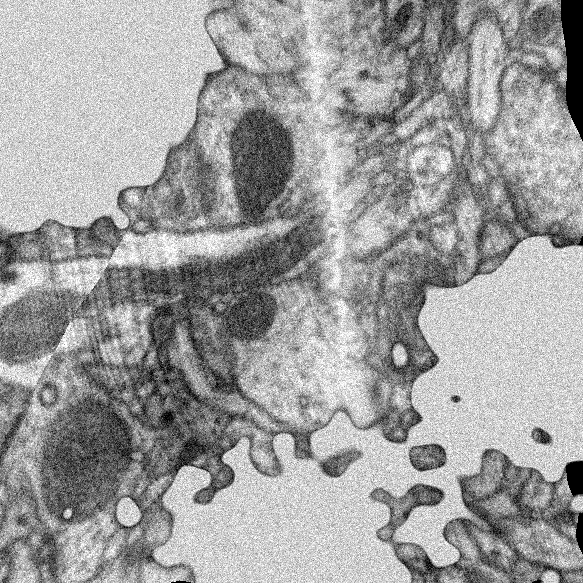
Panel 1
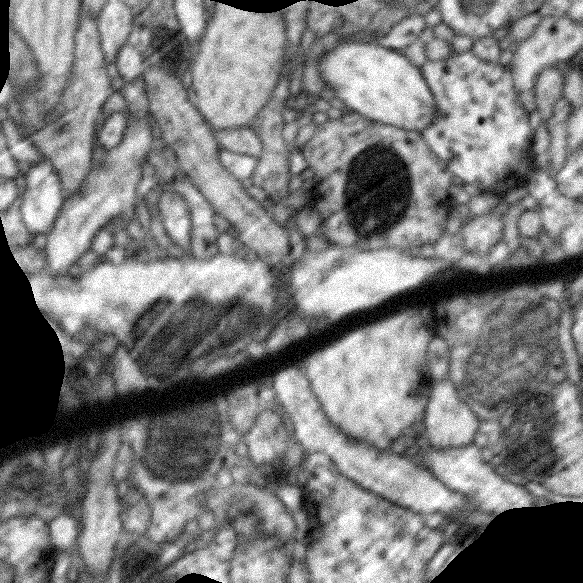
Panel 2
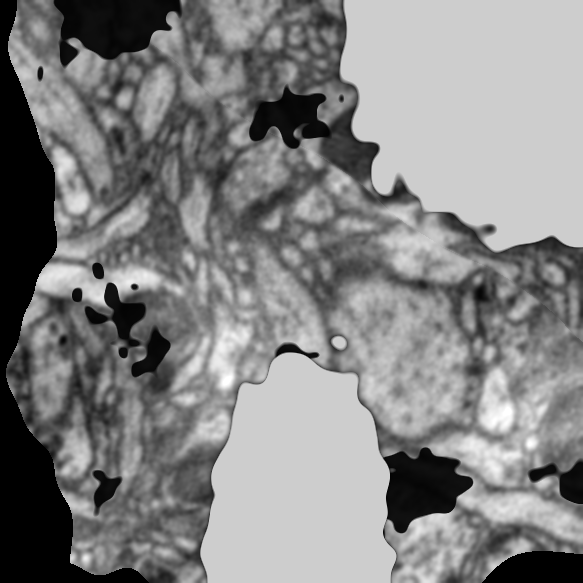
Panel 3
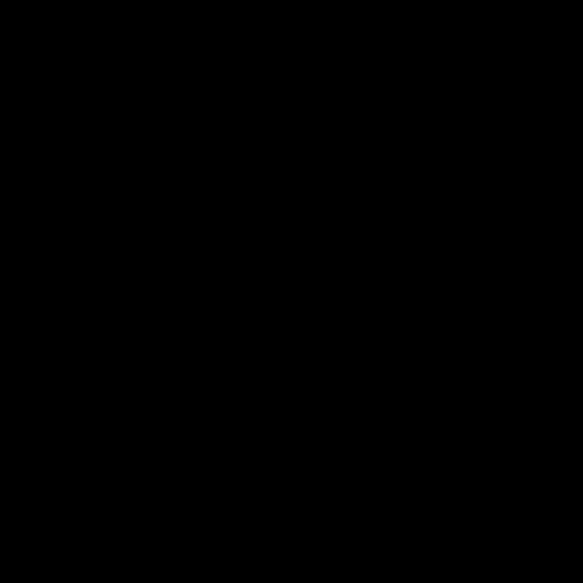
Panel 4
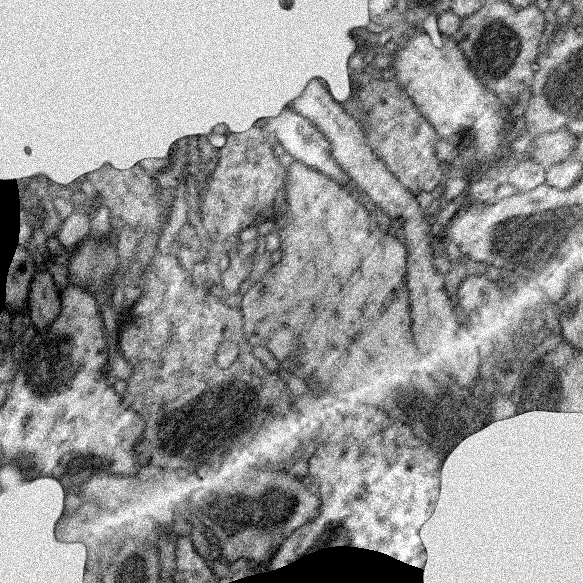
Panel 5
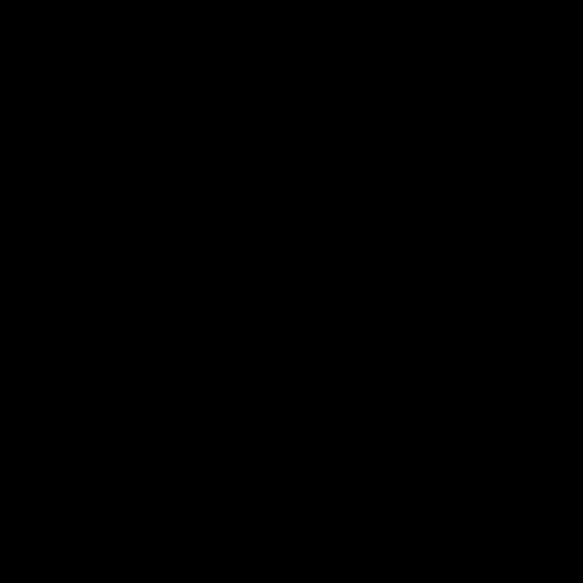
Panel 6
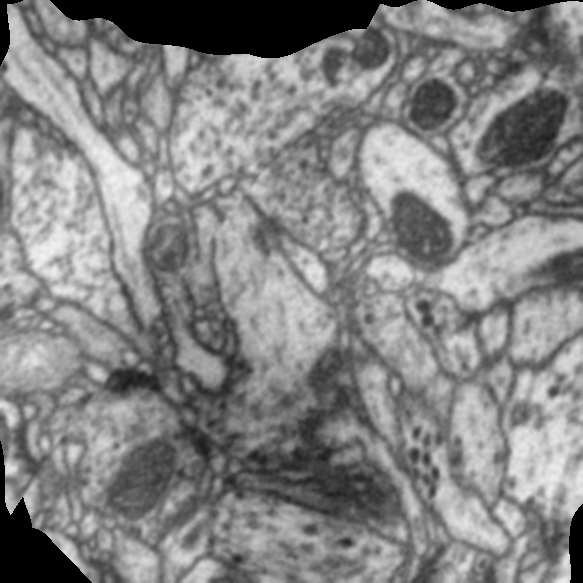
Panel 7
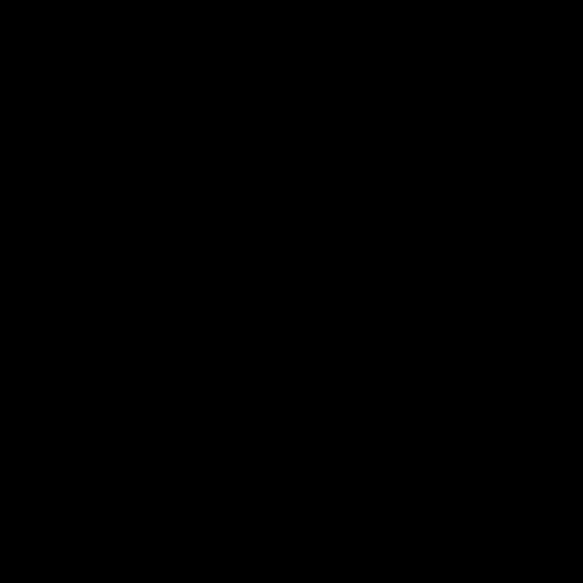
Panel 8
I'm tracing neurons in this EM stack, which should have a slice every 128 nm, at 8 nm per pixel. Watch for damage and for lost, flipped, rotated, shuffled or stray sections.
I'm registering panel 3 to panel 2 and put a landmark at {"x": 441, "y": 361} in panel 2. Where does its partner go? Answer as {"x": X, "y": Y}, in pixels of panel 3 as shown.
{"x": 496, "y": 369}

